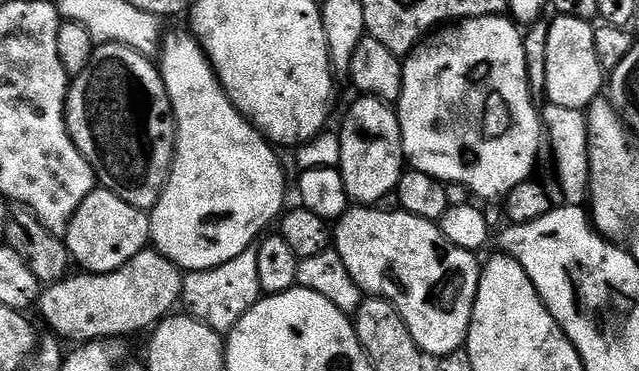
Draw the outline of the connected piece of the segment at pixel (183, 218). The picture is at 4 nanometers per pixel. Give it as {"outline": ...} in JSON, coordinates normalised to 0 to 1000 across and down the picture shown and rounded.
{"outline":[[[260,86],[249,135],[252,210],[258,218],[271,280],[271,321],[277,329],[277,396],[258,512],[236,566],[233,636],[238,668],[247,682],[268,698],[283,728],[304,736],[343,720],[368,698],[368,687],[380,687],[380,677],[397,668],[404,642],[419,620],[415,615],[427,593],[429,604],[448,561],[446,456],[433,426],[435,404],[415,361],[362,278],[313,111],[290,89]]]}

